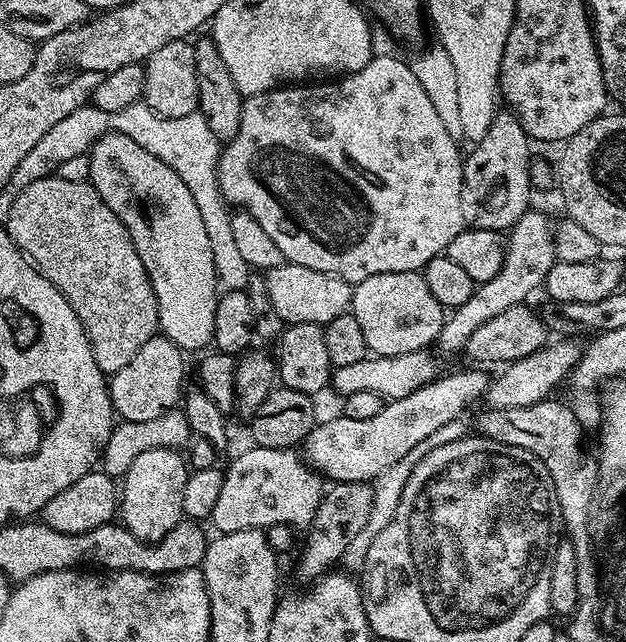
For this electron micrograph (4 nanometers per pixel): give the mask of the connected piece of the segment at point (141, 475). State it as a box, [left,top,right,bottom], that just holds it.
[118,448,189,544]

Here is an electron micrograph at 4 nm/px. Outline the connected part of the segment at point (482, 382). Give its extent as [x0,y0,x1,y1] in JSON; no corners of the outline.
[302,366,490,484]

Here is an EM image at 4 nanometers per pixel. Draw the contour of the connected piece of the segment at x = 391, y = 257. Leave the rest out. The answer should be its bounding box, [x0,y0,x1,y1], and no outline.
[216,54,466,286]

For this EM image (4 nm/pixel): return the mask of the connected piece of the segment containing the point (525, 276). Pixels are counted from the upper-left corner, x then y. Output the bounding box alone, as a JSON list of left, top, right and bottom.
[438,210,557,353]

